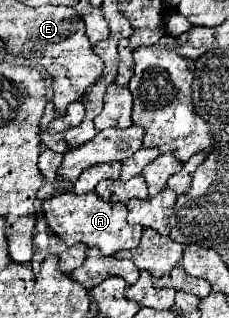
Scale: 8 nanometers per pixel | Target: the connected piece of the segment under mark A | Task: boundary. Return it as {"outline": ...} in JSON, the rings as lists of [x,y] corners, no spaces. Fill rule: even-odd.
{"outline":[[[65,192],[59,196],[53,196],[43,202],[43,212],[47,218],[47,226],[59,234],[59,238],[67,244],[73,246],[77,242],[91,246],[97,246],[103,256],[113,256],[119,250],[129,250],[135,248],[141,240],[143,226],[135,226],[127,222],[127,208],[121,202],[111,202],[103,200],[99,194],[89,192],[89,194],[75,194],[75,192]]]}

